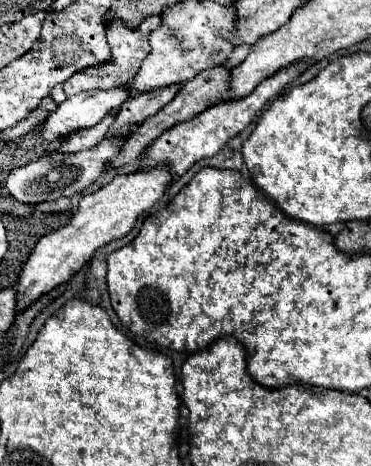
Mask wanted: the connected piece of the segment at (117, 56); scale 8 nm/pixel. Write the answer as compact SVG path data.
M150 16L146 18L140 28L136 30L128 30L122 22L108 22L106 26L106 34L108 34L108 44L112 48L112 62L108 64L100 64L100 66L92 66L86 68L78 74L74 74L72 78L68 78L62 88L66 92L66 96L74 96L78 92L88 92L88 90L110 90L116 86L126 84L130 78L134 78L134 74L138 74L142 60L146 58L146 54L150 54L150 44L148 44L148 34L154 32L160 26L160 16Z

